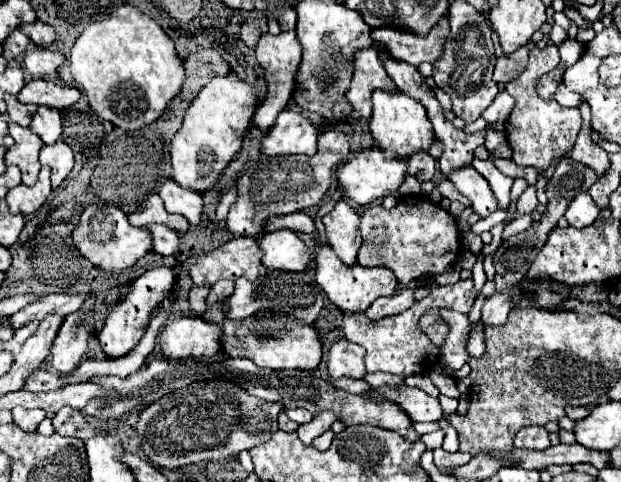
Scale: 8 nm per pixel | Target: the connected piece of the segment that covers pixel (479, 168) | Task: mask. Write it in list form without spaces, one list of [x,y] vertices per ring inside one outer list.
[[[474,158],[472,168],[474,168],[476,172],[480,172],[480,174],[488,180],[488,184],[490,184],[494,196],[498,198],[498,206],[500,206],[500,208],[508,208],[508,206],[510,206],[512,178],[510,178],[510,176],[504,176],[504,174],[492,164],[492,160],[480,160],[480,158]]]

